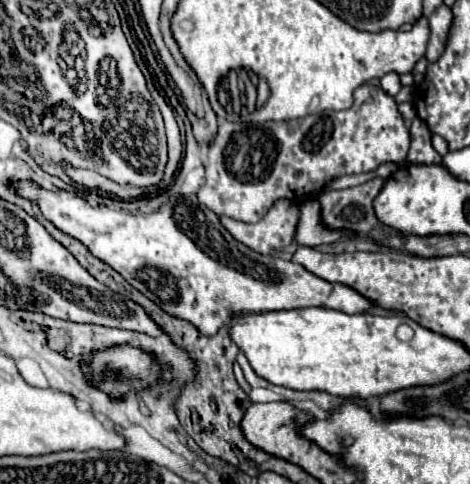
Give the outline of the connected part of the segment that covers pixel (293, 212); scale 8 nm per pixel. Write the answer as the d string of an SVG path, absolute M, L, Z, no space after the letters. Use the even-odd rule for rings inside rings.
M281 198L277 200L271 210L265 214L263 220L255 224L221 218L221 224L229 230L229 234L249 246L259 254L269 254L271 250L285 248L293 242L295 226L299 220L299 208L293 200Z

